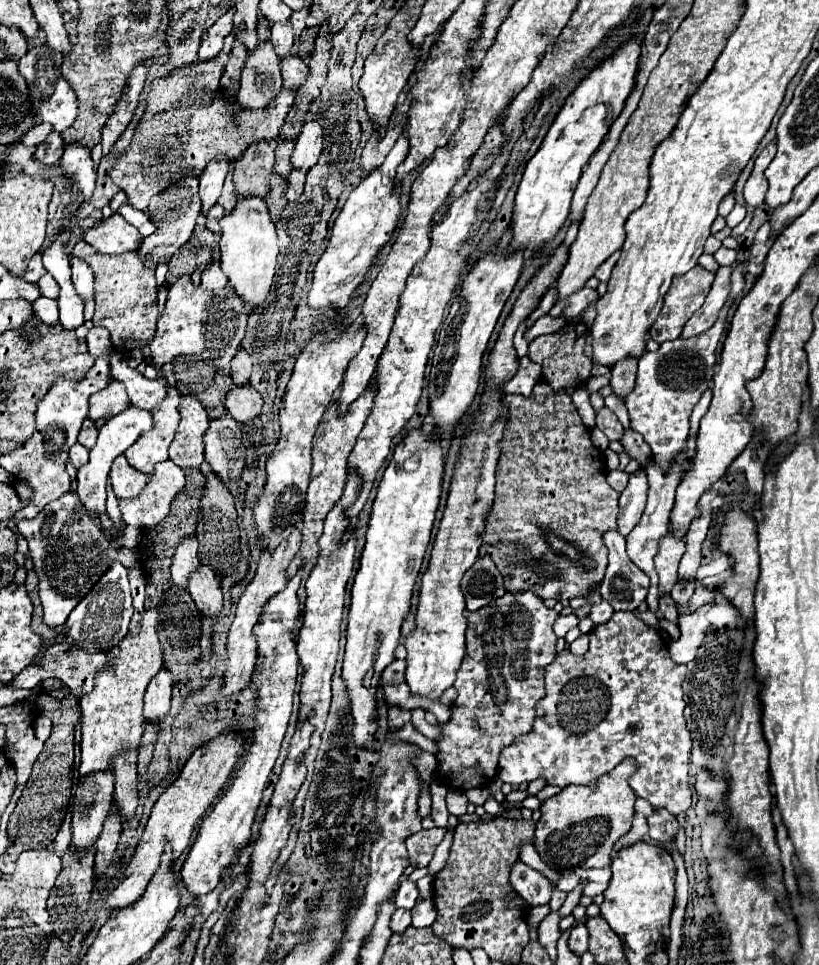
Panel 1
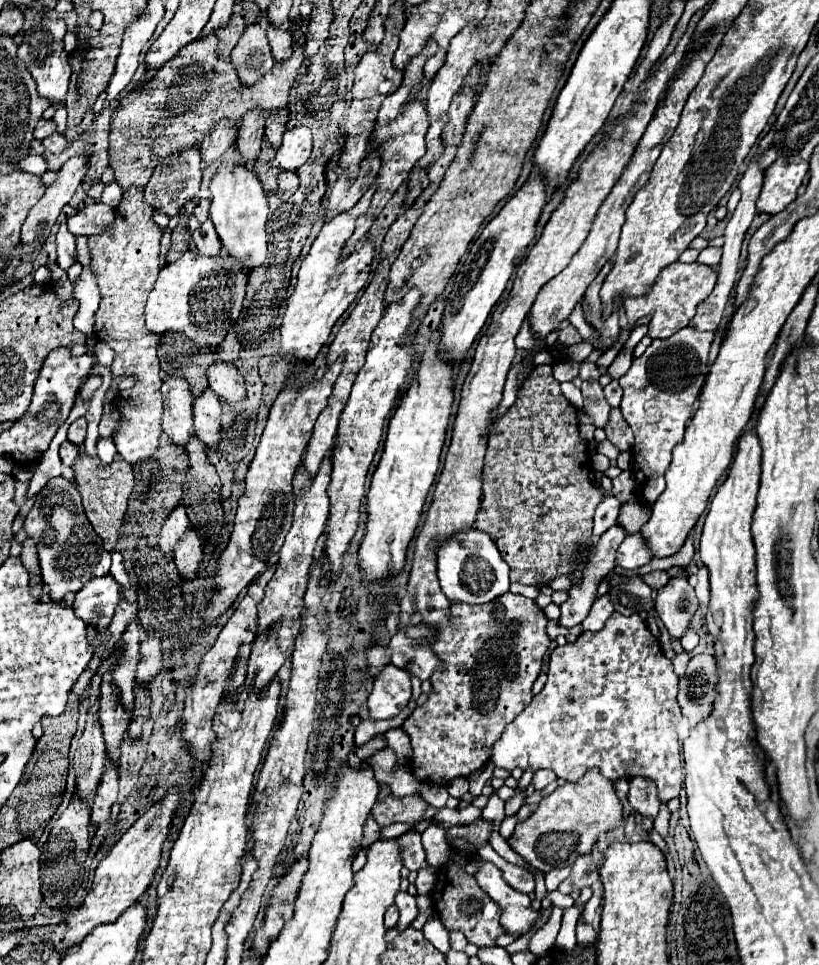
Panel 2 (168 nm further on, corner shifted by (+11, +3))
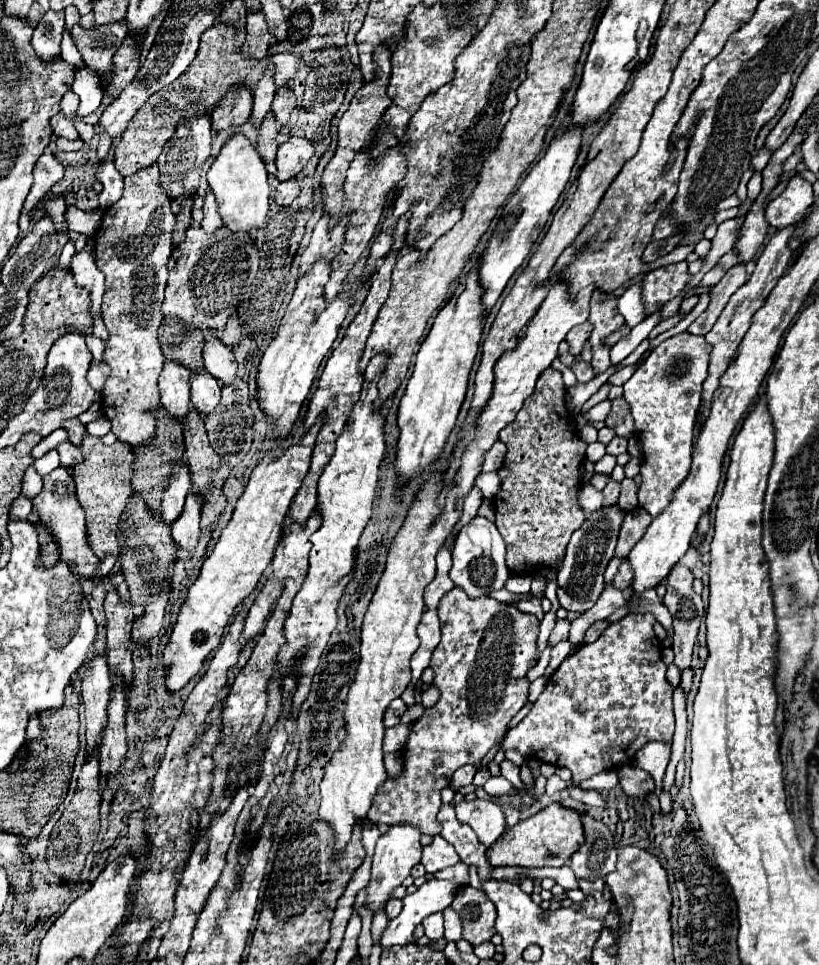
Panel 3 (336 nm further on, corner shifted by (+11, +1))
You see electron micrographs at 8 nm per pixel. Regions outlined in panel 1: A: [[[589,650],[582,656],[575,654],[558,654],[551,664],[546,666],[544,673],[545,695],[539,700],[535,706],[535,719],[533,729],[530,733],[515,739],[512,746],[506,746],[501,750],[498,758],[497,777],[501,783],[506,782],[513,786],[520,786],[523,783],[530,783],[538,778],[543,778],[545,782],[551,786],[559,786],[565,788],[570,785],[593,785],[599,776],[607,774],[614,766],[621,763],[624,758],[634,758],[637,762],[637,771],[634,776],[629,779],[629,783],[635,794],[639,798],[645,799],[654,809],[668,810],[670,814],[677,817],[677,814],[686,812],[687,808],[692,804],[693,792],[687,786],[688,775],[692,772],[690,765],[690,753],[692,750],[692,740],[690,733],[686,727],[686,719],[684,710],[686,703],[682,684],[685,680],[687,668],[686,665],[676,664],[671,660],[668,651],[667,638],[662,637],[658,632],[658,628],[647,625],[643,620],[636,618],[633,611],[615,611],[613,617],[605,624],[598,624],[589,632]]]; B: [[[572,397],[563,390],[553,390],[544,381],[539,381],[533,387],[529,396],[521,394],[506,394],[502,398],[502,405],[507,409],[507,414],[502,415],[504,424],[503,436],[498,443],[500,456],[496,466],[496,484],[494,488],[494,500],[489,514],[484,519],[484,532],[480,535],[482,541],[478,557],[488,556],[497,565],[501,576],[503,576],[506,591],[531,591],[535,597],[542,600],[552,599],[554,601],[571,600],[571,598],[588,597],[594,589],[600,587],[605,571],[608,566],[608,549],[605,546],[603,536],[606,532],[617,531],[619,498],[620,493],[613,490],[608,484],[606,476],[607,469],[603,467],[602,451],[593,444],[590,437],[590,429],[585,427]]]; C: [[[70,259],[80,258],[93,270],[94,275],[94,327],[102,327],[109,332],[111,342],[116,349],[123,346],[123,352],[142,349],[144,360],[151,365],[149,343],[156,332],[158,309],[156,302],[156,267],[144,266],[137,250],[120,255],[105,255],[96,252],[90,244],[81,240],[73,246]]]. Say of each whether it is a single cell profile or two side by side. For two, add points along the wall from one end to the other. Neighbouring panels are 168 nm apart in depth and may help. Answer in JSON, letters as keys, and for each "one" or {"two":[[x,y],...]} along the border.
{"A":"one","B":"one","C":"one"}

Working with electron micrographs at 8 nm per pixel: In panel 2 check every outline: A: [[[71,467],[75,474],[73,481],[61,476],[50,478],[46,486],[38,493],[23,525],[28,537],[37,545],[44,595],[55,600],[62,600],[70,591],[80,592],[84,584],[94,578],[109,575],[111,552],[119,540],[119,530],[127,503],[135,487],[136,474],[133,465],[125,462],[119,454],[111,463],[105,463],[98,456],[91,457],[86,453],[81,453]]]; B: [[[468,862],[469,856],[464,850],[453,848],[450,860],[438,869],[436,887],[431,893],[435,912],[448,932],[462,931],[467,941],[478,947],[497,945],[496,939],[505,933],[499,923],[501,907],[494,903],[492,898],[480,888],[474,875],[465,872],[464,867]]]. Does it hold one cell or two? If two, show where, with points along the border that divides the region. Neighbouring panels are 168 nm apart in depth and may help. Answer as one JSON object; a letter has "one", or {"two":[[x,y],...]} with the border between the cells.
{"A":{"two":[[73,481],[81,498],[82,510],[87,520],[99,536],[102,546],[110,552]]},"B":"one"}

